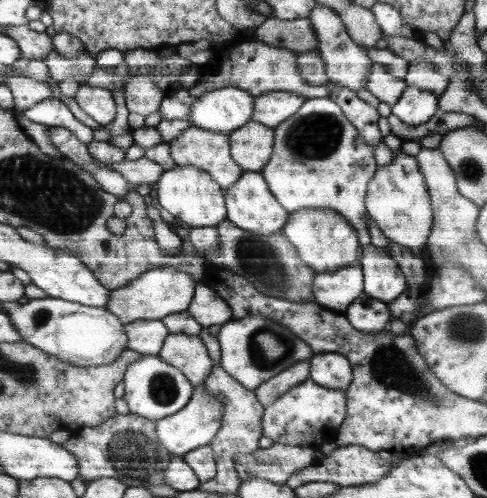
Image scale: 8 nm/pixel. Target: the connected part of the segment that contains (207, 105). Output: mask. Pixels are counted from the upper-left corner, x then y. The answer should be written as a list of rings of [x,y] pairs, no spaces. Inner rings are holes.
[[[236,87],[207,92],[191,104],[189,121],[209,131],[231,133],[252,121],[255,97]]]

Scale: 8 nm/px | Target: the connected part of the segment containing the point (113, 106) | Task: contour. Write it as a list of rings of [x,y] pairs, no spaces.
[[[80,84],[72,97],[100,125],[112,123],[118,115],[118,104],[110,89]]]

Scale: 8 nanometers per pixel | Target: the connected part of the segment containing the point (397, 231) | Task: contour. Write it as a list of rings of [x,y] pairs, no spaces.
[[[392,150],[394,160],[376,171],[367,187],[366,205],[369,217],[393,243],[406,246],[412,255],[422,258],[428,236],[435,226],[435,209],[425,176],[415,156]]]

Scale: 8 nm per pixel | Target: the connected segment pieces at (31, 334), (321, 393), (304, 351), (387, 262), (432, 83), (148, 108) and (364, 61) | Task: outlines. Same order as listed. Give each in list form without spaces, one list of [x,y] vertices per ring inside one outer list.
[[[60,298],[27,299],[26,304],[1,302],[1,308],[24,341],[73,365],[111,363],[127,349],[126,326],[104,307],[86,306]]]
[[[308,378],[281,394],[263,412],[263,435],[275,443],[317,448],[323,439],[335,439],[347,418],[347,396],[342,390],[318,386]]]
[[[262,315],[230,320],[220,327],[217,338],[221,348],[219,363],[224,368],[224,372],[230,374],[244,388],[252,391],[301,360],[314,356],[311,345],[306,341],[276,321]]]
[[[372,245],[362,246],[361,258],[364,293],[389,304],[408,288],[396,260],[384,250]]]
[[[420,58],[411,62],[410,72],[404,81],[407,85],[417,86],[439,97],[447,89],[449,78],[441,75],[432,63]]]
[[[132,75],[123,88],[125,107],[129,112],[144,116],[159,110],[166,94],[152,80],[150,75]]]
[[[316,5],[307,17],[314,25],[316,37],[318,37],[318,48],[316,48],[316,51],[320,53],[324,61],[329,82],[342,84],[346,88],[351,88],[355,91],[364,89],[367,83],[367,74],[370,72],[373,62],[366,55],[365,48],[355,44],[350,39],[344,23],[335,13],[335,10],[327,6]]]

